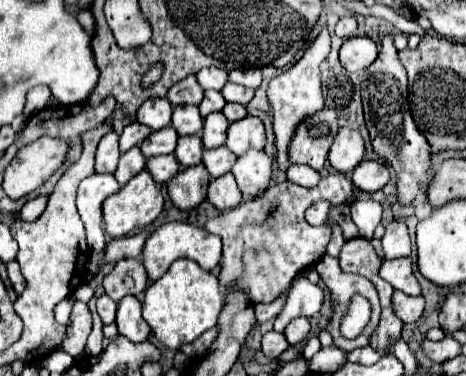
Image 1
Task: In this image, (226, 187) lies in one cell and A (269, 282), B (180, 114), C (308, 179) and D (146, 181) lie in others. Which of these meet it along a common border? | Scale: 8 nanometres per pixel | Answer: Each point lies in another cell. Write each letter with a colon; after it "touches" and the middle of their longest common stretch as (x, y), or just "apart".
A: touches (232, 207)
B: apart
C: apart
D: apart

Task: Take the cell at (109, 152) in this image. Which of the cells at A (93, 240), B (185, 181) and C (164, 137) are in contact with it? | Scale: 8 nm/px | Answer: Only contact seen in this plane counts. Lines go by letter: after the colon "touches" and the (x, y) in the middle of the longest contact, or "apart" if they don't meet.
A: touches (104, 173)
B: apart
C: apart

